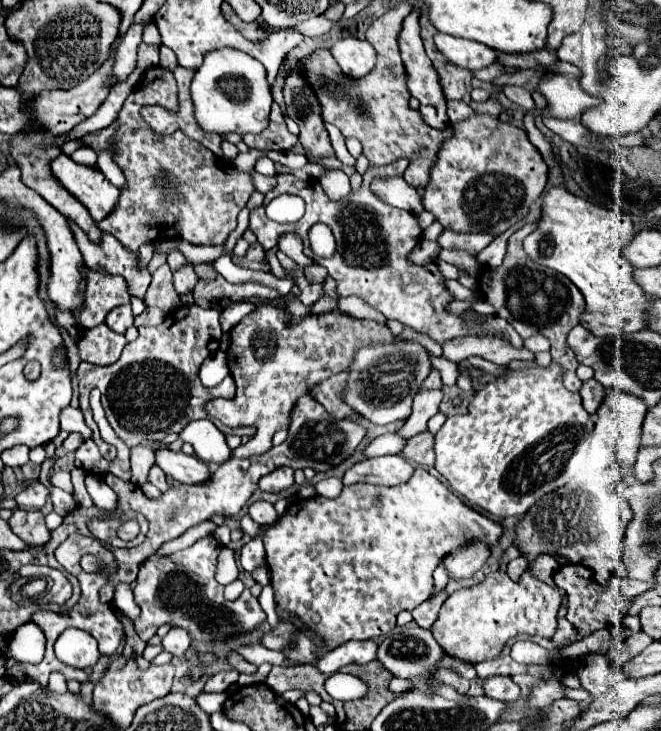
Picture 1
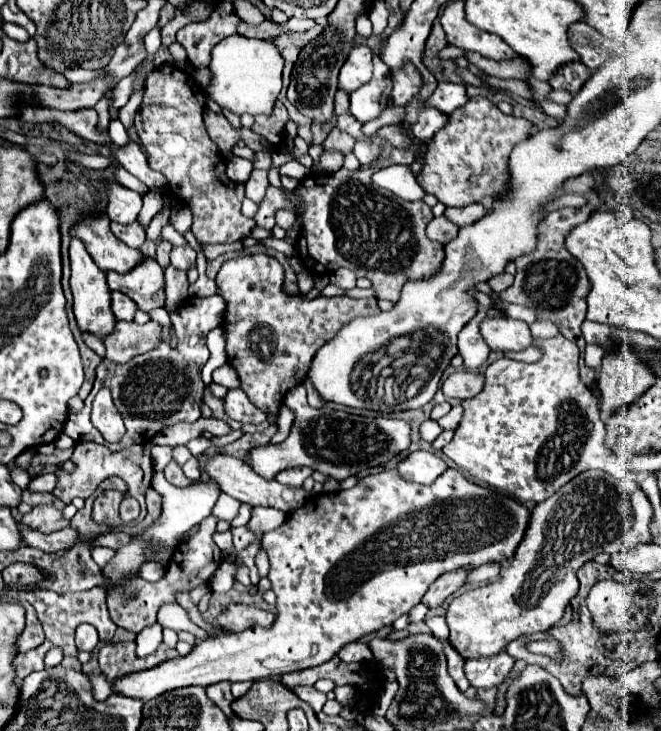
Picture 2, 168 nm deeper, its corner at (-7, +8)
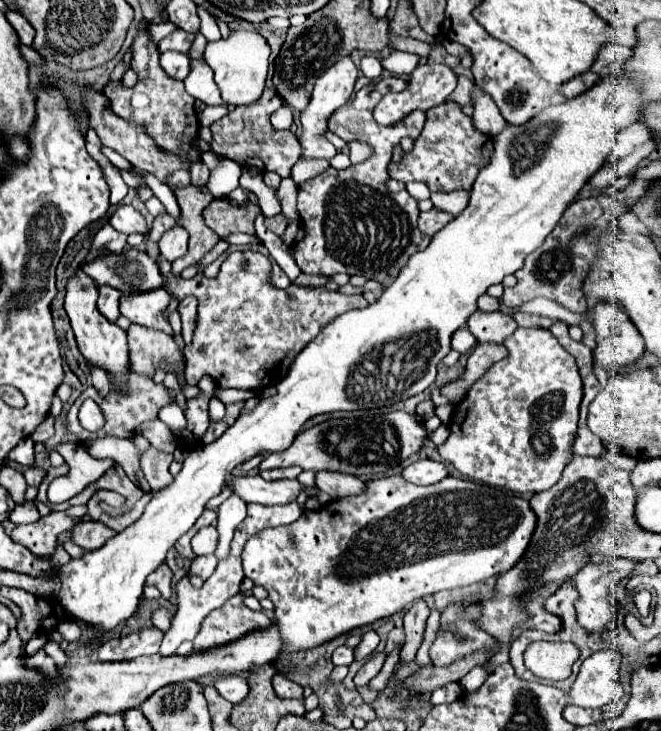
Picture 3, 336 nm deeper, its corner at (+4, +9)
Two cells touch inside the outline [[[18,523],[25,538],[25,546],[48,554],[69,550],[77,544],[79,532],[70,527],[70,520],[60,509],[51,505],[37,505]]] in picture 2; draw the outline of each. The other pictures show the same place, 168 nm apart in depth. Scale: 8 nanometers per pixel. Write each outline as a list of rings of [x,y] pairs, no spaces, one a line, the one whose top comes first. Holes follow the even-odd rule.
[[[37,505],[26,515],[22,515],[22,523],[30,530],[40,533],[54,533],[70,526],[70,520],[63,517],[60,509],[51,505]]]
[[[22,522],[18,523],[19,530],[25,538],[25,546],[41,550],[48,554],[69,550],[77,544],[79,532],[74,527],[67,526],[66,529],[54,531],[54,533],[40,533],[28,529]]]

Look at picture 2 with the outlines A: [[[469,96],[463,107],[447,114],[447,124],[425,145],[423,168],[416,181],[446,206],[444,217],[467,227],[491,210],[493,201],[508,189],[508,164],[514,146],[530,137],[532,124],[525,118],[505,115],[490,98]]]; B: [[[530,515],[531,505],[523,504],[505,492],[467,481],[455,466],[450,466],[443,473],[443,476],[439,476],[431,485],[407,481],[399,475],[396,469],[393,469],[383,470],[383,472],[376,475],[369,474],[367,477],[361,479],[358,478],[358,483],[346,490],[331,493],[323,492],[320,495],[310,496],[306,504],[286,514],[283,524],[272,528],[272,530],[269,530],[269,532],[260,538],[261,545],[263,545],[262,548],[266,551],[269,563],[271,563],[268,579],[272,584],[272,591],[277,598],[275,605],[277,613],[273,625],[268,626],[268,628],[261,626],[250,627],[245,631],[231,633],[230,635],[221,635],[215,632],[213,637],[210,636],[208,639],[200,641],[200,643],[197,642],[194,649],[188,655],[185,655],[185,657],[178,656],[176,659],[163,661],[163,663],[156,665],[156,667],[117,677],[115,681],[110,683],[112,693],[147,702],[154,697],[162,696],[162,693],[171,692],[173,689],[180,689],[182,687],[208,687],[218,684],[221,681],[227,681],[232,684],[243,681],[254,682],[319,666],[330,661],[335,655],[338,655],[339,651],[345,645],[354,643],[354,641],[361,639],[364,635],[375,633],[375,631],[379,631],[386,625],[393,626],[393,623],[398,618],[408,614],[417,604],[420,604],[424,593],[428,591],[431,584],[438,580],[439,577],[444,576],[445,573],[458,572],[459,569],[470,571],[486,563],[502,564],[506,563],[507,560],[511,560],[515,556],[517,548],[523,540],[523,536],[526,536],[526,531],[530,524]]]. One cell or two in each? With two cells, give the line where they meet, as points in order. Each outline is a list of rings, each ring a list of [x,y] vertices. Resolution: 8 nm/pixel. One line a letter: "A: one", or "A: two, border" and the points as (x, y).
A: two, border (446, 207), (463, 206), (471, 202), (479, 202), (487, 210)
B: one

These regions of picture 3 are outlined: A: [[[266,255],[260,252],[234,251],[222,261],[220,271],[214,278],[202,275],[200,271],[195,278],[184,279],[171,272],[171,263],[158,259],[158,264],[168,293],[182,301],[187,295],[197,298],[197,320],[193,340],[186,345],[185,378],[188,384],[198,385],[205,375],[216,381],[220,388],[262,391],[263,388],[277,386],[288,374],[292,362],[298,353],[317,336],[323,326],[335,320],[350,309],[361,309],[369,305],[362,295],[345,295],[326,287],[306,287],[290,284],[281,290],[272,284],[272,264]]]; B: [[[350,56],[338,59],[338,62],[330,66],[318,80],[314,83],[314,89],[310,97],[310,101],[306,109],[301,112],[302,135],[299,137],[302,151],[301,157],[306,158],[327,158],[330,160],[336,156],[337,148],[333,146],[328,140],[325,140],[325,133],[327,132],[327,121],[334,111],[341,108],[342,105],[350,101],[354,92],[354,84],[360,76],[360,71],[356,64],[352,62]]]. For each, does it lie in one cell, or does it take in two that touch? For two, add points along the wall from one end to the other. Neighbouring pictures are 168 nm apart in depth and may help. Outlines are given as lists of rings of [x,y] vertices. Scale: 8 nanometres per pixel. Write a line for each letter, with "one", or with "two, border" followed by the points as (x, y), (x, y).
A: one
B: one

